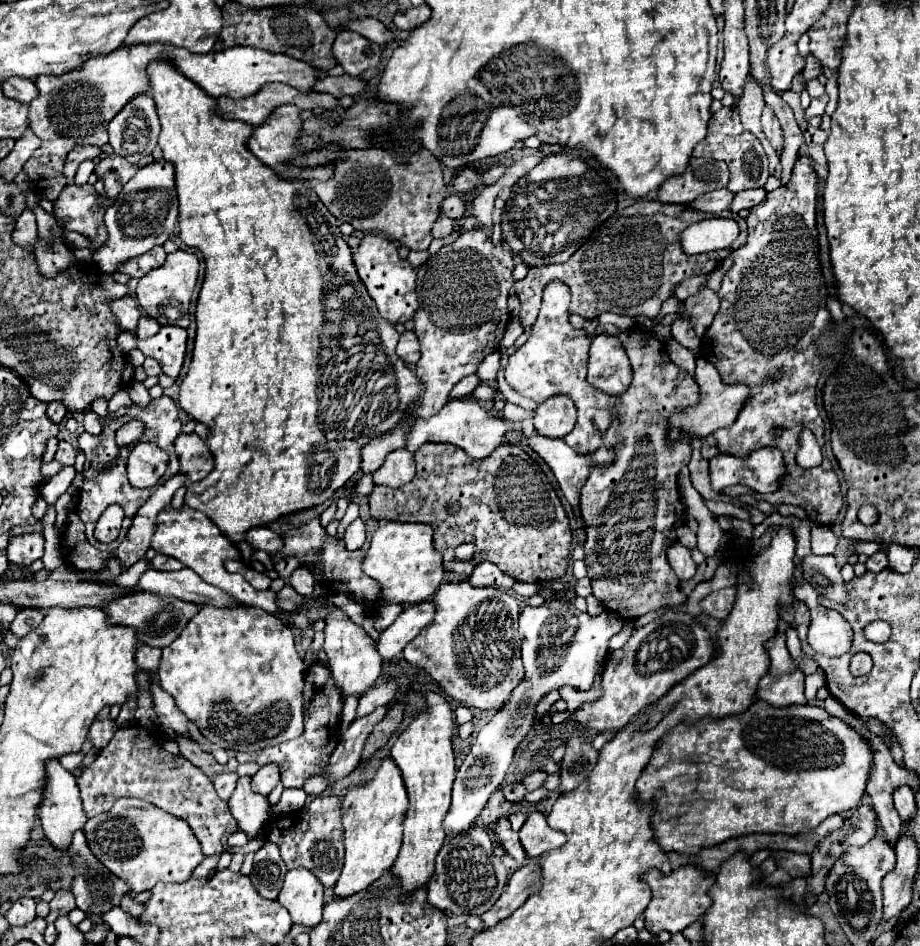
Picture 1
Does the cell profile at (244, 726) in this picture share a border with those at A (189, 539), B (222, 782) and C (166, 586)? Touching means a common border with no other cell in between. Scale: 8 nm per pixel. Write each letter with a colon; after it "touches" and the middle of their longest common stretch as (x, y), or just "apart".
A: touches (260, 608)
B: apart
C: touches (219, 605)

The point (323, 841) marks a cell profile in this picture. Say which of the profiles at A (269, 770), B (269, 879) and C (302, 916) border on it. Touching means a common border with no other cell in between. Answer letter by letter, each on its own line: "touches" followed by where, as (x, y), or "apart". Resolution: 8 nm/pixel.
A: apart
B: touches (280, 853)
C: touches (311, 873)

